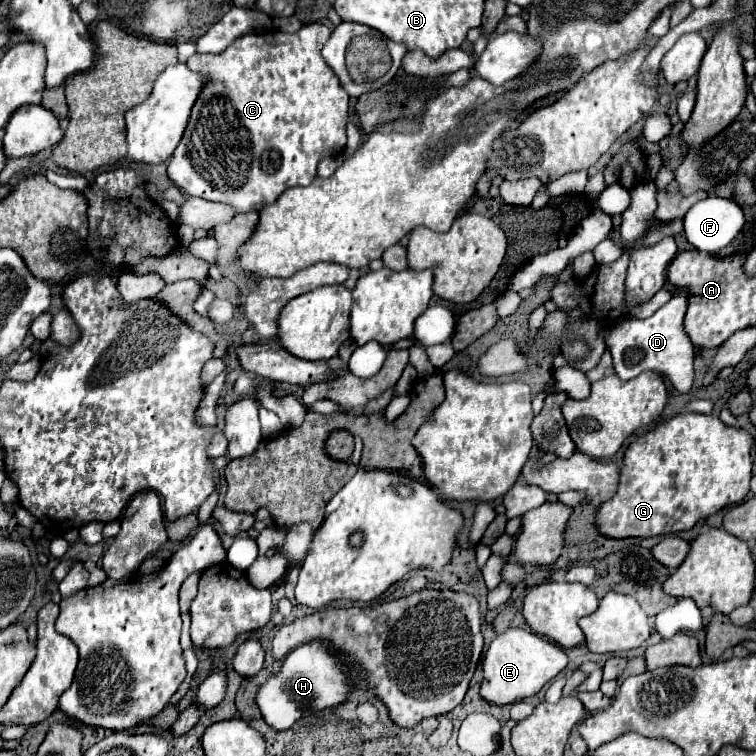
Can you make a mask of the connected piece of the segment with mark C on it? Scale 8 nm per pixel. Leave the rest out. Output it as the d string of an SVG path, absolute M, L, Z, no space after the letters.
M310 23L304 25L298 33L280 33L280 31L270 31L270 33L248 33L242 35L240 39L234 39L232 45L228 45L224 49L224 53L220 55L200 55L194 53L186 65L190 71L200 73L206 77L204 87L192 107L190 113L190 121L188 127L182 135L182 141L178 143L174 155L168 161L168 177L172 179L172 183L186 195L194 195L194 197L202 197L208 201L216 201L216 203L228 203L236 213L248 213L248 211L260 211L266 205L272 205L278 195L292 187L292 185L310 185L312 179L316 177L316 167L324 157L330 155L338 155L344 151L346 147L346 121L348 121L348 93L340 87L338 77L334 75L334 71L324 63L320 49L324 47L324 43L330 39L332 31L322 25L322 23Z

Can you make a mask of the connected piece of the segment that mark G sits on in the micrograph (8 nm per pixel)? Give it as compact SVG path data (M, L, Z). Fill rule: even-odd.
M680 413L662 423L660 427L640 435L628 445L624 455L624 467L620 471L620 485L616 495L602 503L596 515L596 525L606 537L654 537L664 533L686 531L696 521L706 519L726 505L740 503L750 489L752 451L754 437L740 429L728 427L714 415Z

